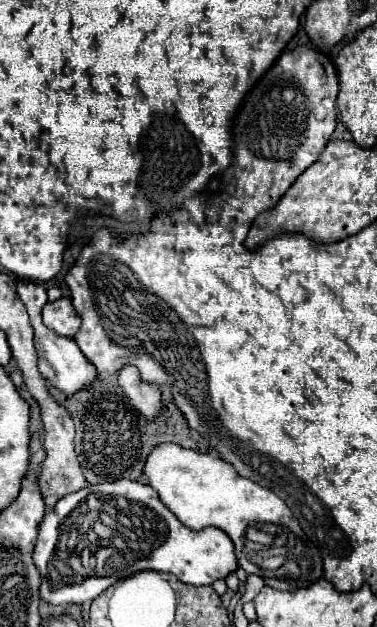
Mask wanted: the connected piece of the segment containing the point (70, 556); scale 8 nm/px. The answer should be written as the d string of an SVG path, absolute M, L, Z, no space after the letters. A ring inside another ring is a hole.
M131 479L89 485L59 499L57 507L53 507L53 511L47 511L39 523L33 563L41 573L39 597L43 603L55 607L93 601L113 583L147 569L173 573L179 581L189 585L211 585L215 579L225 579L227 573L237 569L233 543L221 529L205 527L203 531L191 531L159 501L157 493L149 485L141 485ZM95 523L103 523L103 543L99 539L91 539L97 535L93 529Z

